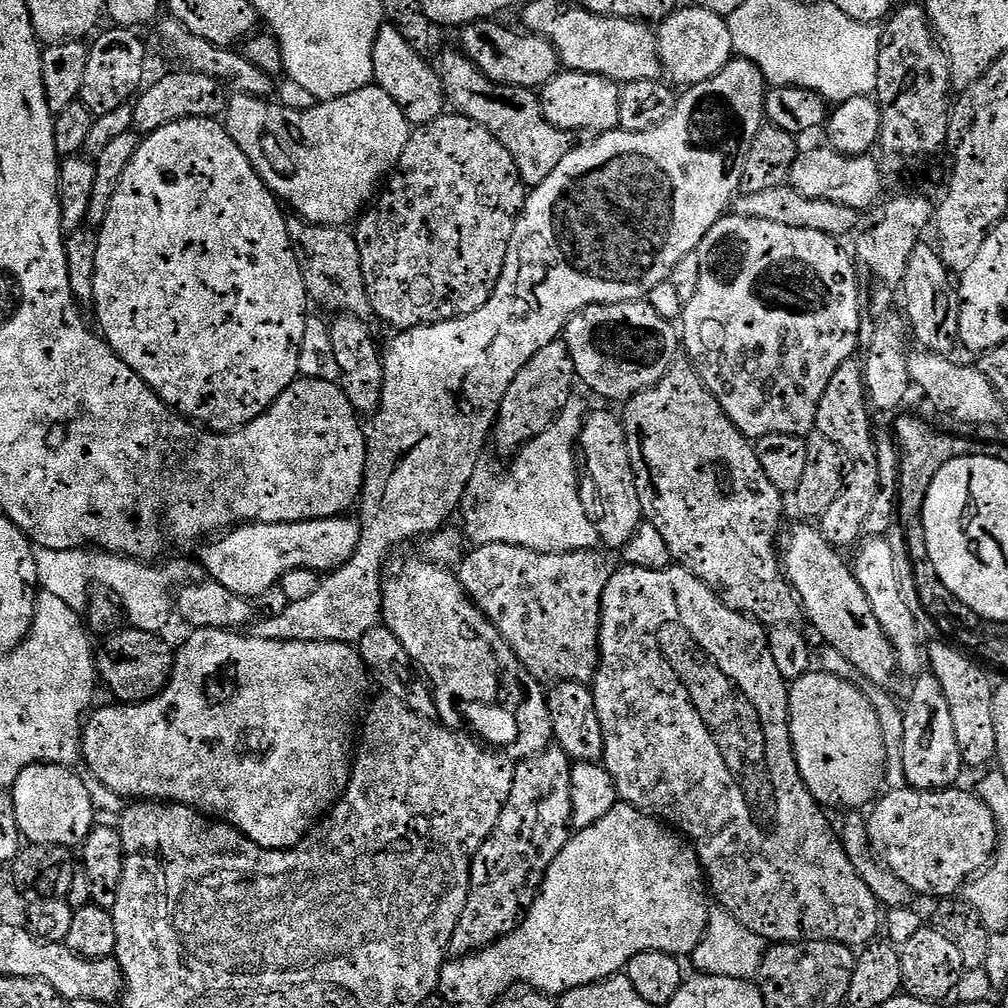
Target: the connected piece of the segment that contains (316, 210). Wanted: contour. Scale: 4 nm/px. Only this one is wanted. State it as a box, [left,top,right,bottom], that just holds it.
[222,86,410,228]

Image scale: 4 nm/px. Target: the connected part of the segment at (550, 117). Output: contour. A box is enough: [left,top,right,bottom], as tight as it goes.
[538,70,621,134]

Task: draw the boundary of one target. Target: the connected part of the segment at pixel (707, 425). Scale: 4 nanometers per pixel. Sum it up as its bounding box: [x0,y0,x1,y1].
[622,362,802,626]

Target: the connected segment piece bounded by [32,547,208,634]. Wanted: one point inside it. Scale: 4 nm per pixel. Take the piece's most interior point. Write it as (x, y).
(145, 591)

